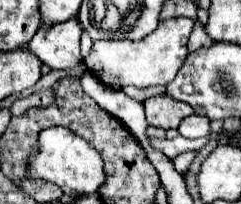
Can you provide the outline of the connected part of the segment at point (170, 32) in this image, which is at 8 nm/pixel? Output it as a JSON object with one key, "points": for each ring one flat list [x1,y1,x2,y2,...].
{"points":[[178,17,178,19,166,19,158,23,158,29,146,35,140,41,96,41,92,45,90,55,86,57,86,65,90,71,106,85,114,89,122,89,126,85,136,87,150,87,150,85,168,85,178,69,184,65,188,57,188,37,192,33,192,19]]}

